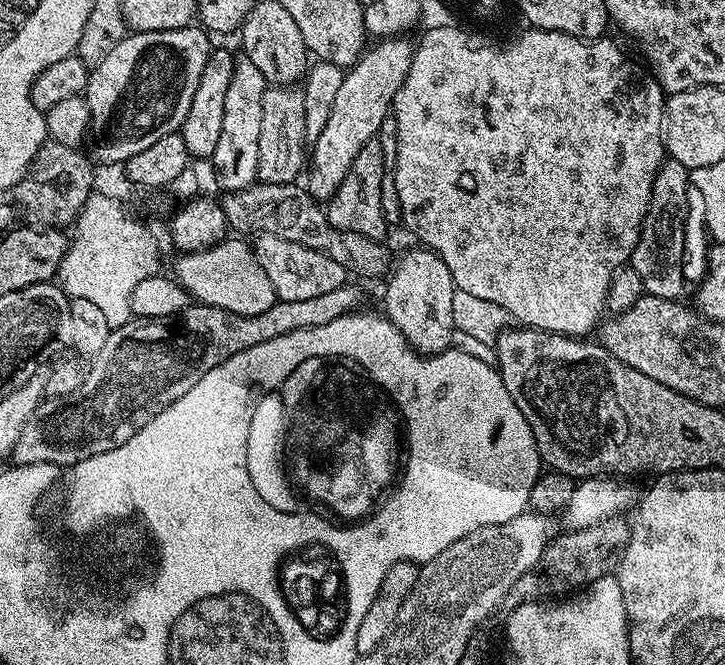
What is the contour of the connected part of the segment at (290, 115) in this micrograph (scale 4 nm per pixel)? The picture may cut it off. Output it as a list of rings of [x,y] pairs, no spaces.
[[[296,86],[269,87],[262,98],[262,131],[258,133],[257,177],[266,184],[290,184],[301,179],[305,168],[303,91]]]

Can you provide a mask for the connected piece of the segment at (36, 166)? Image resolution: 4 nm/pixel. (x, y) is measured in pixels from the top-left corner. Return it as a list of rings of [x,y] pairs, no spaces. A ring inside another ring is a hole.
[[[57,140],[41,143],[28,175],[21,178],[14,189],[15,203],[29,225],[64,230],[76,223],[76,217],[86,205],[89,194],[94,191],[93,165],[89,157],[85,153],[84,157],[82,153],[70,146],[62,146],[62,142]]]

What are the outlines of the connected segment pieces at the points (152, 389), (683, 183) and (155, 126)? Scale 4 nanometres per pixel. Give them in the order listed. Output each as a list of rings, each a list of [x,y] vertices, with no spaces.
[[[345,282],[338,286],[338,290],[318,294],[318,298],[305,298],[302,302],[277,300],[270,310],[254,314],[253,317],[196,302],[174,316],[133,319],[120,328],[113,328],[106,349],[108,364],[102,365],[101,368],[89,367],[86,382],[82,382],[82,386],[78,386],[74,394],[45,399],[44,403],[38,406],[38,410],[30,414],[26,426],[22,426],[22,434],[18,434],[18,442],[14,446],[11,459],[16,464],[67,466],[82,462],[86,458],[94,458],[94,454],[106,454],[106,450],[114,450],[122,446],[122,442],[134,438],[134,434],[138,434],[138,430],[142,430],[142,426],[146,426],[150,418],[162,414],[166,406],[178,402],[182,394],[189,392],[205,374],[210,374],[214,366],[226,362],[226,358],[234,358],[234,354],[242,354],[242,350],[250,350],[250,346],[262,346],[262,342],[294,334],[294,330],[326,326],[326,322],[334,322],[334,318],[342,318],[360,307],[359,290],[352,282]]]
[[[668,158],[656,176],[656,185],[650,194],[650,206],[646,212],[644,225],[638,238],[638,246],[634,246],[630,267],[642,278],[645,293],[658,298],[679,301],[684,292],[684,239],[688,236],[688,192],[690,193],[690,169],[682,166],[682,162]]]
[[[200,26],[171,28],[161,32],[132,32],[125,35],[124,40],[118,42],[118,46],[114,46],[114,50],[110,50],[110,54],[106,54],[106,58],[102,58],[102,62],[89,71],[88,87],[84,89],[82,95],[88,101],[90,118],[92,119],[92,127],[90,129],[92,152],[90,151],[90,156],[97,165],[99,165],[98,163],[116,164],[116,166],[123,165],[124,161],[134,158],[134,154],[139,154],[142,150],[146,150],[146,146],[151,146],[154,142],[158,142],[158,138],[163,138],[164,135],[171,132],[180,132],[183,129],[186,118],[190,114],[190,102],[194,102],[194,90],[198,90],[198,78],[202,74],[203,68],[206,67],[206,58],[210,58],[214,47],[213,41],[210,42],[208,39],[210,39],[209,33]]]

